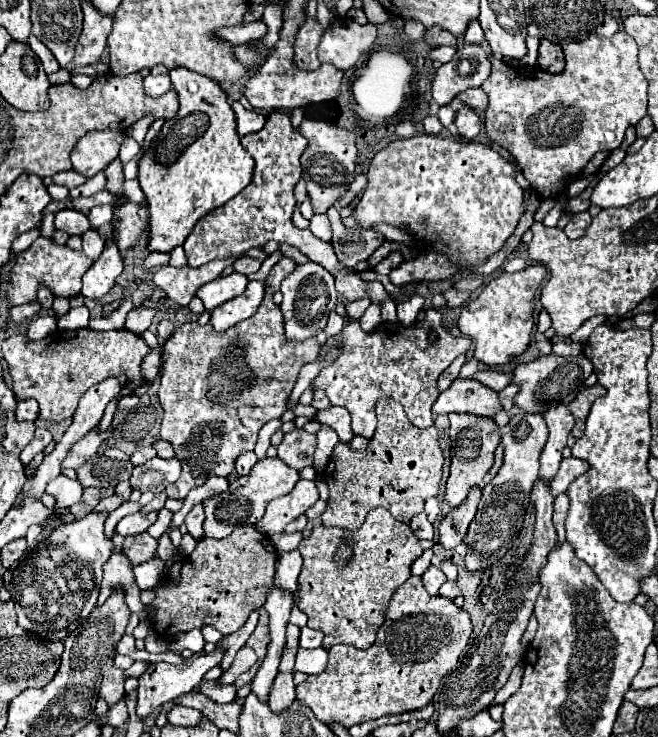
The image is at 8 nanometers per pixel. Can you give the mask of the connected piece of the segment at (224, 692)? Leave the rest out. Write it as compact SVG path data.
M209 681L201 685L201 693L205 693L215 703L231 703L235 699L235 687L233 685L219 685L217 681Z

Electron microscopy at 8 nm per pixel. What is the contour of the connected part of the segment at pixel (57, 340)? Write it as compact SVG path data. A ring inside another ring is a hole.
M57 329L39 341L31 341L27 335L11 335L3 341L3 359L9 365L17 401L35 399L39 403L39 417L45 421L71 419L81 395L89 387L109 377L119 379L121 387L129 395L135 395L137 389L145 385L141 361L149 351L151 349L143 337L127 329L115 329L107 333L93 329Z

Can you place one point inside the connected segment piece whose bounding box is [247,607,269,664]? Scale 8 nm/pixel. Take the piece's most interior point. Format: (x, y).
(259, 638)

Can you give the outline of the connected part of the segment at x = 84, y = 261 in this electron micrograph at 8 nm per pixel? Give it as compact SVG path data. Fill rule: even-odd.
M39 237L27 251L17 255L17 263L11 269L11 287L7 291L11 307L26 304L37 300L37 285L45 283L53 295L61 297L75 297L81 291L81 277L85 271L93 265L89 257L85 257L81 251L73 251L65 245L57 245L53 239Z

